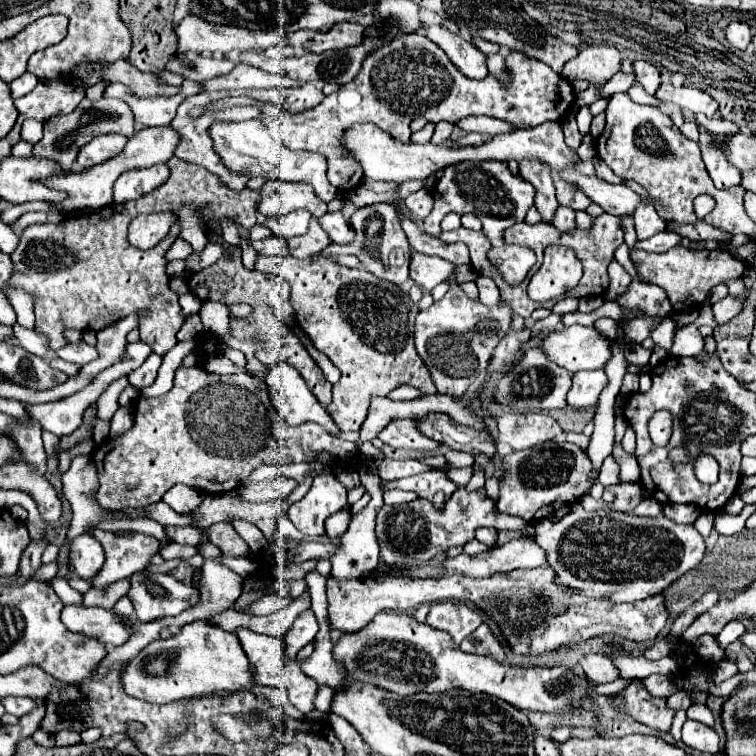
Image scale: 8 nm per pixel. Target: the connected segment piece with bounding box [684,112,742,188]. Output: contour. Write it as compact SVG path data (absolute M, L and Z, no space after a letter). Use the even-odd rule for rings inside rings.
M684 112L685 122L694 122L700 130L700 148L702 148L702 158L706 164L706 170L712 178L712 182L716 184L716 188L730 188L730 186L738 186L742 182L742 172L734 166L730 166L726 154L722 154L722 150L718 150L718 142L722 142L720 136L710 134L708 130L704 130L698 122L696 116L692 112Z

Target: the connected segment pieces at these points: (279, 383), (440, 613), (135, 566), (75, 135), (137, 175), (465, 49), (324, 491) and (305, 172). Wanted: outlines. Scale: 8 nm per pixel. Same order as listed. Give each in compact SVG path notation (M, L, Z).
M282 362L276 368L268 370L266 386L272 406L278 410L278 414L284 416L290 426L316 422L330 434L338 432L326 408L314 398L314 394L310 394L306 382L292 366Z
M446 601L434 604L430 608L426 622L436 630L448 632L454 638L454 642L460 644L468 634L472 634L478 628L482 618L465 603Z
M92 532L106 552L102 570L92 578L92 586L102 590L116 580L124 580L134 572L146 568L150 558L160 550L160 542L154 536L138 532Z
M84 98L72 114L54 116L44 124L44 138L34 146L32 154L36 158L54 158L54 162L70 170L76 162L78 150L100 134L122 134L128 138L134 134L134 116L126 102L116 98L102 98L98 102L90 102Z
M156 164L142 170L130 170L116 180L114 202L124 204L130 200L138 200L144 194L162 186L168 180L168 176L170 176L170 170L166 164Z
M426 24L426 32L426 36L436 42L446 52L446 56L452 58L452 62L464 76L472 80L482 80L488 76L486 56L472 42L466 42L462 36L438 26Z
M322 470L314 476L310 492L288 508L288 518L308 536L324 534L324 520L346 506L346 488L332 472Z
M216 122L210 128L214 140L214 150L220 154L222 162L234 172L246 172L248 176L264 176L268 180L286 180L286 182L308 182L314 186L318 198L330 202L336 198L338 190L326 180L326 158L314 152L290 152L290 148L280 146L270 138L270 132L262 122Z

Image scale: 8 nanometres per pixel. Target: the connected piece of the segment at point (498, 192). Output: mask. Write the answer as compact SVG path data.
M496 160L460 162L446 168L442 180L438 180L434 188L434 208L430 216L424 218L424 230L432 236L438 236L444 214L448 212L464 214L464 212L476 210L472 214L482 220L482 226L484 226L482 232L490 238L490 242L498 242L498 238L502 238L506 228L510 228L512 224L524 222L528 210L533 205L531 184L520 175L510 174L506 162L496 162Z

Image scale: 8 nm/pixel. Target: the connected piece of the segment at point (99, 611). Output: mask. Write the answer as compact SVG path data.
M66 606L62 610L62 624L70 632L86 634L96 638L104 646L120 646L130 638L130 630L118 614L104 608L86 608L86 606Z

